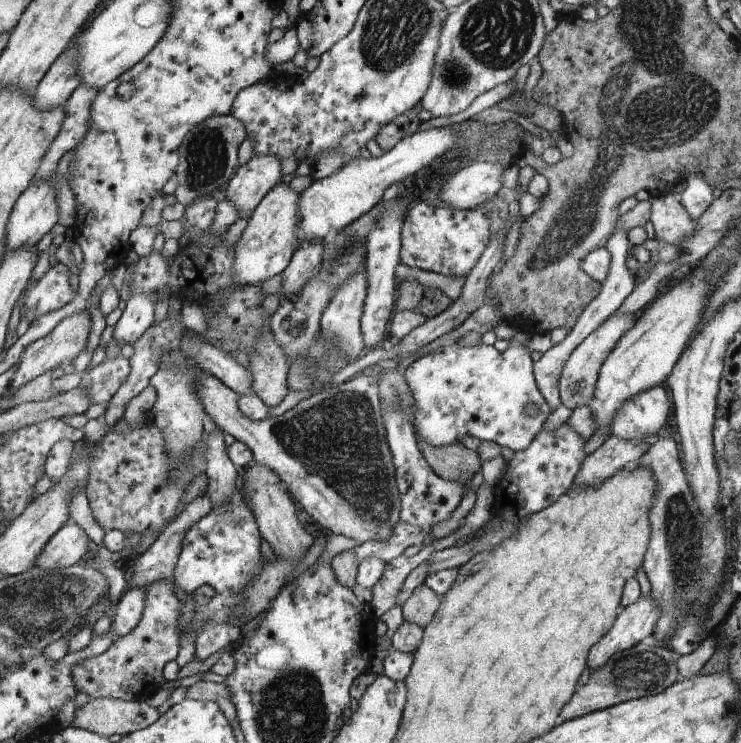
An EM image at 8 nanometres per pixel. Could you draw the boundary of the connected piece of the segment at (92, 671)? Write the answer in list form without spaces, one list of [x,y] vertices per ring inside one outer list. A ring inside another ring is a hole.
[[[168,579],[153,583],[148,588],[146,611],[139,626],[117,639],[101,656],[90,658],[74,668],[74,679],[80,692],[86,692],[91,698],[141,701],[162,688],[166,682],[166,664],[179,656],[183,615],[182,603],[173,592],[173,583]]]

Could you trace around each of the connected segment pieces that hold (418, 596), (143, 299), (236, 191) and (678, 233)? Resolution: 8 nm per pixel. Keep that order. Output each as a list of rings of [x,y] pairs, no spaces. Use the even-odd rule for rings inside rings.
[[[423,583],[402,606],[403,618],[425,628],[437,614],[441,603],[441,595],[428,584]]]
[[[130,295],[122,316],[115,324],[113,340],[120,347],[134,344],[155,322],[155,303],[150,295]]]
[[[257,153],[253,155],[251,160],[247,161],[247,164],[238,167],[236,175],[228,184],[225,196],[238,206],[241,213],[240,218],[247,218],[249,220],[249,218],[253,216],[255,209],[262,203],[262,200],[266,198],[267,194],[281,183],[281,176],[283,176],[281,159],[277,155]]]
[[[673,193],[653,198],[651,216],[654,238],[669,244],[676,244],[683,237],[687,238],[696,225],[696,220],[689,219]]]

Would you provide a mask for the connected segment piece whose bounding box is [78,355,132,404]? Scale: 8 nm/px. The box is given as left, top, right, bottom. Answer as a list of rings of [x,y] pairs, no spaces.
[[[122,355],[113,360],[102,360],[96,367],[84,375],[78,387],[88,390],[94,403],[107,402],[121,388],[132,371],[130,358]]]

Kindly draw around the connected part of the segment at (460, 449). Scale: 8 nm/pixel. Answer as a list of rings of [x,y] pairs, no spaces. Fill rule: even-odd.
[[[419,437],[418,445],[431,468],[440,477],[450,481],[464,484],[483,464],[483,460],[477,451],[471,451],[461,443],[453,443],[447,447],[436,447],[425,443]]]

